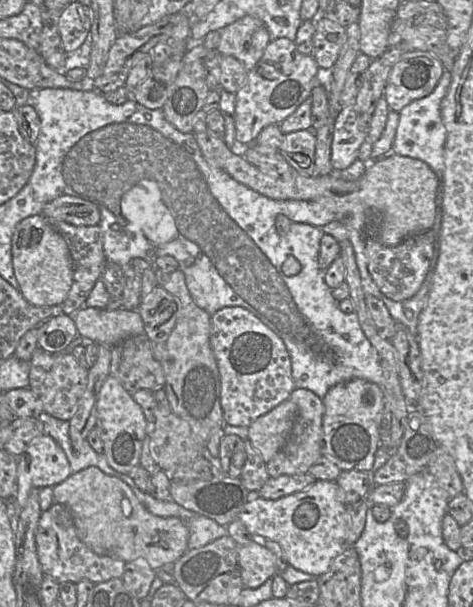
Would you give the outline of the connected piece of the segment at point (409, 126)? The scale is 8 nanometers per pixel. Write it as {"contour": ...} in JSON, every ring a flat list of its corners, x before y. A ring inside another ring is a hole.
{"contour":[[444,70,434,90,427,96,414,100,399,113,399,123,392,144,392,152,402,156,420,159,436,173,442,184,445,171,445,144,447,131,442,119,442,102,452,81,452,71]]}

